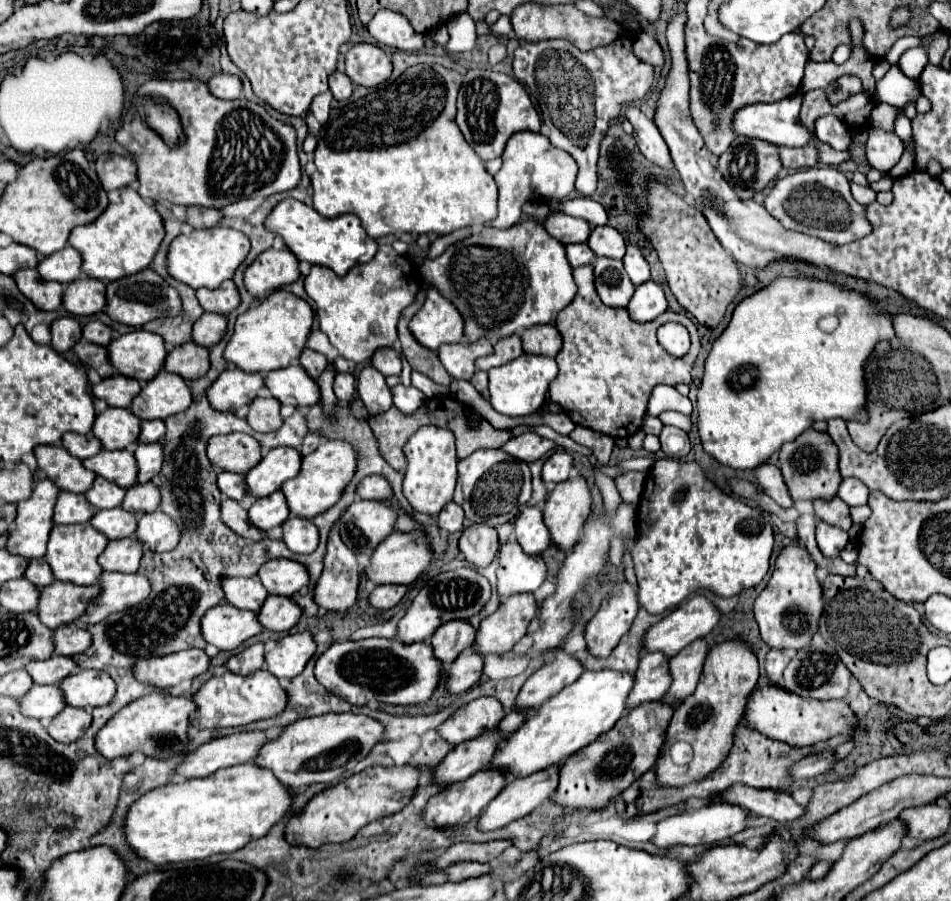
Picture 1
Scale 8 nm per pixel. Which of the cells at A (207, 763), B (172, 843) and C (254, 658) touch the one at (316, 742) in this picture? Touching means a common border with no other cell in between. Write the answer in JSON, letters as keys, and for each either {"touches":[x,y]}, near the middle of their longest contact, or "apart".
{"A":{"touches":[260,749]},"B":{"touches":[275,775]},"C":"apart"}

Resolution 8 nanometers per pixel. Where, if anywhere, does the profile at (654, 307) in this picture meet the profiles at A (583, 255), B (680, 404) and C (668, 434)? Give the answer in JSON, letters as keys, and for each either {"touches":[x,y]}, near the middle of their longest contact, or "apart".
{"A":"apart","B":"apart","C":"apart"}

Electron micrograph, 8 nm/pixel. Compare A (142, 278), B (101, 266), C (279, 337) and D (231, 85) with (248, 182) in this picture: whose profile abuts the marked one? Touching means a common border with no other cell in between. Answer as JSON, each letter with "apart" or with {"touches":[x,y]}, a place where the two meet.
{"A":"apart","B":{"touches":[143,197]},"C":"apart","D":{"touches":[220,97]}}

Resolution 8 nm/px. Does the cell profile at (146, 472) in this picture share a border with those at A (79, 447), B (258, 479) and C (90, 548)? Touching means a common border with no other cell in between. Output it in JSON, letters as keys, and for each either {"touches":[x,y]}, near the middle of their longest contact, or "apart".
{"A":"apart","B":"apart","C":"apart"}

